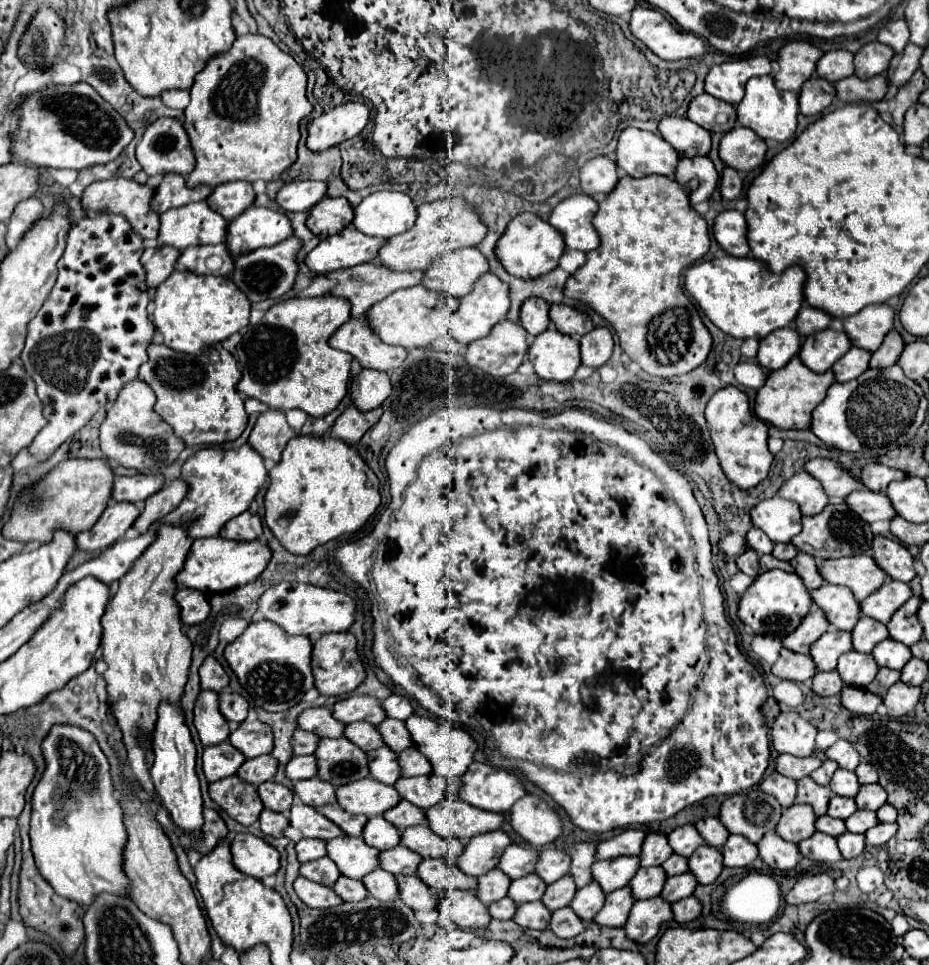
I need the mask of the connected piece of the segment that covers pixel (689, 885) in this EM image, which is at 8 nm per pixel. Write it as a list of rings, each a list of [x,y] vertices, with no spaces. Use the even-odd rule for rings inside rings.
[[[684,872],[680,876],[670,876],[666,880],[666,886],[662,890],[662,896],[664,896],[664,900],[668,900],[668,902],[674,904],[680,898],[692,896],[694,890],[696,890],[696,886],[698,886],[698,882],[692,876],[692,872]]]

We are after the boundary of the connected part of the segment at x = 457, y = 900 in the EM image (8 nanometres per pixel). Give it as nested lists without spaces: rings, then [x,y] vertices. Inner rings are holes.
[[[452,890],[444,892],[440,896],[440,926],[446,928],[466,928],[466,930],[476,930],[476,928],[486,928],[492,920],[490,910],[484,902],[474,892],[466,890]]]

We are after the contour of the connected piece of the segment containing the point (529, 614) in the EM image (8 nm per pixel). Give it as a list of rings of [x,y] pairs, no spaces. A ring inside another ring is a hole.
[[[474,406],[474,408],[442,408],[442,410],[438,410],[438,412],[436,412],[436,414],[432,414],[432,416],[428,416],[428,418],[426,418],[426,420],[422,420],[422,422],[418,422],[418,424],[416,424],[416,426],[412,426],[412,428],[410,428],[410,430],[408,430],[408,432],[406,432],[406,434],[404,434],[404,436],[402,436],[402,438],[400,438],[400,442],[398,442],[398,444],[396,444],[396,446],[394,446],[394,448],[392,448],[392,450],[390,450],[390,454],[388,454],[388,458],[386,458],[386,472],[388,472],[388,478],[390,478],[390,494],[392,494],[392,502],[390,502],[390,504],[388,504],[388,508],[386,508],[386,510],[384,510],[384,514],[382,514],[382,516],[380,516],[380,518],[379,518],[379,520],[378,520],[378,524],[376,524],[376,525],[375,525],[375,527],[374,527],[374,532],[371,532],[371,533],[370,533],[370,534],[368,534],[368,536],[366,536],[366,538],[361,538],[361,539],[359,539],[359,540],[355,540],[355,541],[352,541],[352,542],[350,542],[350,544],[344,544],[344,546],[340,546],[340,548],[338,548],[338,550],[336,550],[336,560],[338,560],[338,564],[340,564],[340,568],[342,568],[342,572],[344,572],[344,574],[346,574],[346,576],[348,576],[348,578],[352,578],[352,580],[354,580],[354,582],[358,582],[358,584],[360,584],[360,586],[362,586],[362,588],[366,588],[366,593],[367,593],[367,595],[368,595],[368,597],[369,597],[369,599],[370,599],[370,601],[371,601],[371,602],[372,602],[372,603],[371,603],[371,615],[372,615],[372,618],[373,618],[373,632],[374,632],[374,654],[376,654],[376,662],[378,662],[378,664],[380,664],[380,666],[382,666],[382,670],[384,670],[384,672],[386,672],[386,674],[388,674],[388,676],[390,676],[390,678],[392,678],[392,680],[394,680],[394,682],[396,682],[396,684],[400,684],[400,686],[402,686],[402,688],[404,688],[404,690],[406,690],[406,692],[408,692],[408,694],[410,694],[410,696],[412,696],[412,698],[416,698],[416,700],[418,700],[418,704],[420,704],[420,706],[422,706],[422,708],[426,708],[426,710],[428,710],[428,712],[432,712],[432,714],[434,714],[434,715],[435,715],[435,716],[438,716],[438,717],[439,717],[439,718],[442,718],[442,719],[444,719],[444,720],[446,720],[446,721],[448,721],[448,722],[450,722],[450,718],[448,718],[448,716],[450,716],[450,714],[452,714],[452,710],[454,710],[454,712],[456,712],[456,710],[464,710],[464,722],[460,722],[460,723],[461,723],[461,724],[462,724],[462,725],[465,725],[465,726],[467,726],[467,725],[468,725],[468,726],[469,726],[469,725],[470,725],[470,727],[472,727],[472,728],[473,728],[473,727],[474,727],[474,728],[475,728],[475,729],[477,729],[477,728],[479,728],[479,729],[480,729],[480,728],[481,728],[481,730],[480,730],[480,731],[481,731],[481,732],[483,732],[483,733],[482,733],[482,734],[483,734],[483,735],[484,735],[484,737],[485,737],[485,748],[484,748],[484,752],[485,752],[485,754],[486,754],[486,756],[487,756],[487,758],[488,758],[488,760],[489,760],[489,762],[490,762],[490,763],[491,763],[491,764],[494,764],[494,765],[495,765],[495,766],[497,766],[497,767],[500,767],[500,768],[503,768],[503,769],[506,769],[506,770],[508,770],[508,771],[512,771],[512,772],[515,772],[515,773],[518,773],[518,774],[522,774],[522,775],[523,775],[523,776],[524,776],[524,778],[525,778],[525,779],[526,779],[526,780],[527,780],[527,781],[529,781],[529,782],[534,782],[534,784],[538,784],[538,786],[540,786],[540,788],[542,788],[542,790],[544,790],[544,792],[548,792],[548,794],[550,794],[550,796],[552,796],[552,798],[554,798],[554,800],[556,800],[556,802],[558,802],[558,804],[560,804],[560,806],[562,806],[562,808],[564,808],[564,810],[566,810],[566,812],[568,812],[568,816],[570,816],[570,818],[572,818],[572,822],[574,822],[574,824],[576,824],[576,826],[578,826],[578,828],[582,828],[582,830],[586,830],[586,832],[608,832],[608,830],[614,830],[614,828],[620,828],[620,826],[628,826],[628,824],[650,824],[650,822],[656,822],[656,820],[666,820],[666,818],[670,818],[670,816],[674,816],[674,814],[676,814],[676,812],[680,812],[680,810],[684,810],[684,808],[686,808],[686,806],[690,806],[690,804],[694,804],[694,802],[698,802],[698,800],[702,800],[702,798],[706,798],[706,796],[718,796],[718,794],[726,794],[726,796],[732,796],[732,794],[738,794],[738,792],[744,792],[744,790],[748,790],[748,788],[750,788],[750,786],[754,786],[754,784],[758,784],[758,782],[760,782],[760,780],[762,780],[762,776],[764,776],[764,770],[766,770],[766,768],[768,768],[768,758],[770,758],[770,748],[768,748],[768,746],[770,746],[770,740],[768,740],[768,726],[766,726],[766,720],[764,720],[764,714],[762,714],[762,704],[764,704],[764,702],[766,702],[766,700],[768,700],[768,690],[766,690],[766,684],[764,684],[764,680],[762,680],[762,676],[760,676],[760,674],[758,674],[758,672],[756,672],[756,668],[754,668],[754,666],[752,666],[752,664],[750,664],[750,662],[748,662],[748,660],[746,660],[746,658],[744,658],[744,656],[742,656],[742,652],[740,652],[740,650],[738,650],[738,646],[736,646],[736,632],[734,632],[734,628],[732,628],[732,626],[730,626],[730,622],[728,622],[728,618],[726,618],[726,612],[725,612],[725,608],[724,608],[724,596],[723,596],[723,594],[722,594],[722,592],[721,592],[721,591],[720,591],[720,588],[718,588],[718,578],[716,578],[716,574],[714,574],[714,570],[712,570],[712,547],[711,547],[711,544],[710,544],[710,540],[709,540],[709,533],[708,533],[708,528],[706,528],[706,520],[704,520],[704,514],[702,514],[702,510],[701,510],[701,508],[700,508],[700,506],[698,506],[698,502],[696,502],[696,499],[695,499],[695,497],[694,497],[694,495],[693,495],[693,492],[692,492],[692,489],[691,489],[691,487],[690,487],[690,484],[689,484],[689,482],[688,482],[688,480],[687,480],[687,478],[686,478],[686,477],[685,477],[685,476],[684,476],[684,475],[682,475],[682,474],[681,474],[681,473],[680,473],[680,472],[678,472],[678,471],[677,471],[677,470],[675,470],[675,469],[674,469],[674,468],[673,468],[673,467],[671,467],[671,466],[670,466],[670,465],[669,465],[669,464],[668,464],[668,463],[667,463],[667,462],[666,462],[666,461],[665,461],[665,460],[664,460],[664,458],[663,458],[663,457],[661,457],[661,456],[660,456],[660,455],[659,455],[659,454],[657,454],[657,453],[656,453],[656,452],[654,452],[654,451],[653,451],[653,450],[652,450],[652,449],[651,449],[651,448],[650,448],[650,446],[649,446],[649,445],[648,445],[648,444],[647,444],[647,443],[646,443],[646,442],[645,442],[645,441],[644,441],[644,440],[643,440],[643,439],[642,439],[642,438],[640,438],[640,437],[639,437],[639,436],[638,436],[638,435],[635,435],[635,434],[632,434],[632,433],[630,433],[630,432],[628,432],[628,431],[626,431],[626,430],[622,430],[622,428],[620,428],[620,426],[614,426],[614,424],[612,424],[612,423],[610,423],[610,422],[607,422],[607,421],[606,421],[606,420],[605,420],[605,419],[601,419],[601,418],[598,418],[598,417],[596,417],[596,416],[594,416],[594,415],[593,415],[593,414],[591,414],[591,413],[590,413],[590,412],[588,412],[588,411],[584,411],[584,410],[583,410],[583,411],[582,411],[582,409],[581,409],[581,410],[580,410],[580,409],[579,409],[579,408],[568,408],[568,409],[566,409],[566,410],[564,410],[564,412],[560,412],[560,414],[551,414],[551,415],[554,415],[554,416],[545,416],[545,415],[544,415],[544,414],[545,414],[545,413],[540,413],[540,412],[536,412],[536,411],[534,411],[534,410],[524,410],[524,409],[519,409],[519,408],[515,408],[515,409],[514,409],[514,408],[510,408],[510,410],[492,410],[492,408],[490,408],[490,407],[488,407],[488,406]],[[640,464],[641,464],[641,465],[643,465],[643,466],[646,466],[646,467],[648,467],[648,468],[650,468],[650,470],[652,470],[652,472],[654,472],[654,474],[656,474],[656,476],[658,476],[658,478],[660,478],[660,480],[662,480],[662,482],[664,482],[664,484],[660,484],[660,480],[656,480],[656,476],[652,476],[652,472],[648,472],[648,468],[640,468]],[[676,730],[682,730],[682,732],[680,732],[680,734],[682,734],[682,736],[680,736],[680,742],[678,742],[678,744],[684,744],[684,746],[670,746],[670,744],[674,744],[674,742],[672,742],[672,734],[674,734],[674,732],[676,732]],[[638,754],[644,754],[644,756],[642,756],[642,758],[640,758],[640,762],[638,762],[638,764],[632,764],[632,770],[628,770],[628,772],[624,772],[624,770],[622,770],[622,768],[614,768],[614,764],[628,764],[628,762],[624,762],[624,756],[638,756]]]

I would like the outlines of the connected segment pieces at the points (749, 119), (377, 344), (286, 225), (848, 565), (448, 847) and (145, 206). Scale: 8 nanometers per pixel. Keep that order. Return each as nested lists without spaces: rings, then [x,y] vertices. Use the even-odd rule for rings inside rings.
[[[758,76],[748,80],[746,94],[742,102],[736,106],[738,124],[756,132],[762,140],[776,140],[786,142],[796,132],[796,118],[798,118],[798,96],[794,92],[784,92],[774,86],[772,76]]]
[[[364,318],[348,320],[336,330],[328,344],[336,350],[352,354],[362,368],[372,368],[378,372],[392,372],[406,360],[406,350],[384,344],[374,332],[370,332]]]
[[[248,208],[228,224],[226,248],[232,256],[248,254],[260,246],[272,246],[292,236],[290,220],[270,208]]]
[[[868,554],[824,560],[820,562],[820,572],[826,582],[848,586],[858,602],[868,598],[886,582],[884,570],[876,566],[876,560]]]
[[[412,826],[402,832],[402,844],[418,852],[422,858],[456,858],[464,852],[462,840],[438,836],[428,826]]]
[[[110,178],[110,180],[100,180],[100,182],[92,182],[82,198],[80,204],[84,210],[92,210],[92,212],[110,212],[110,214],[118,214],[124,216],[130,226],[134,228],[134,232],[138,232],[142,238],[156,238],[158,236],[158,214],[150,210],[150,200],[152,200],[152,188],[136,184],[134,180],[126,180],[126,178]]]

